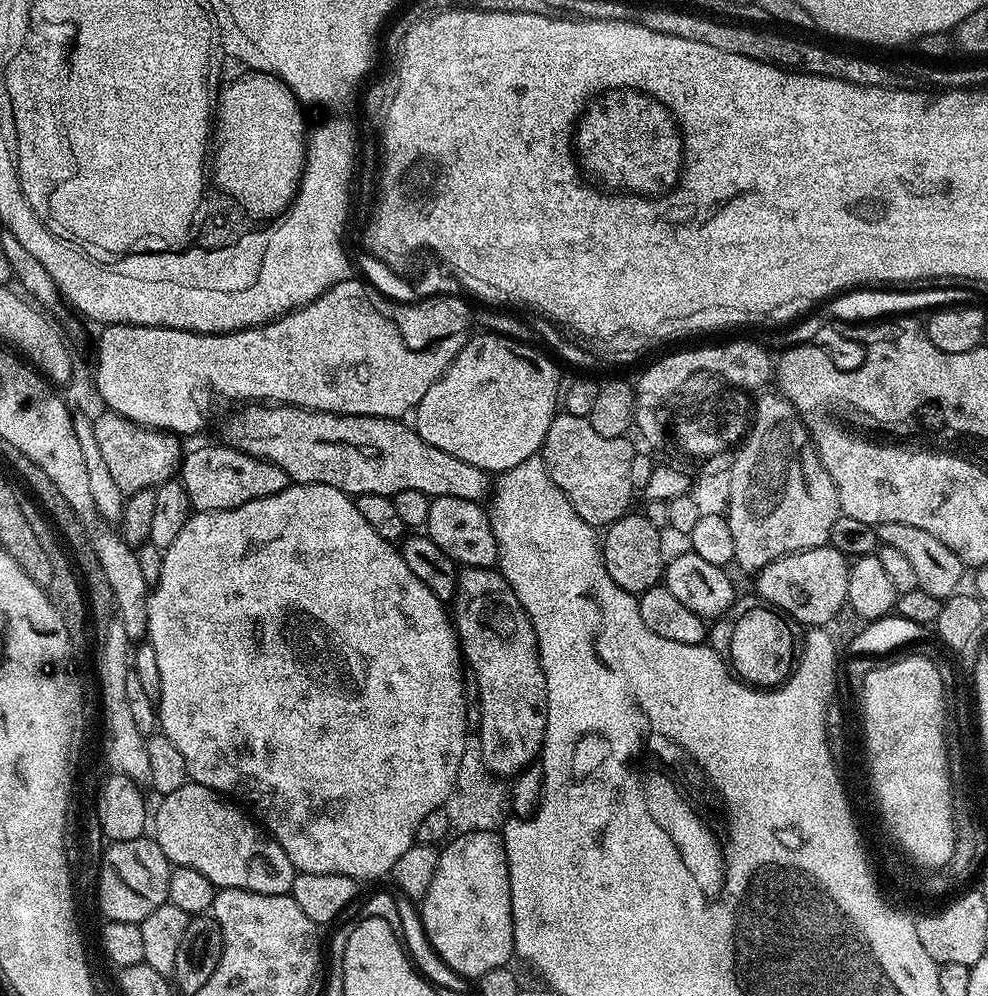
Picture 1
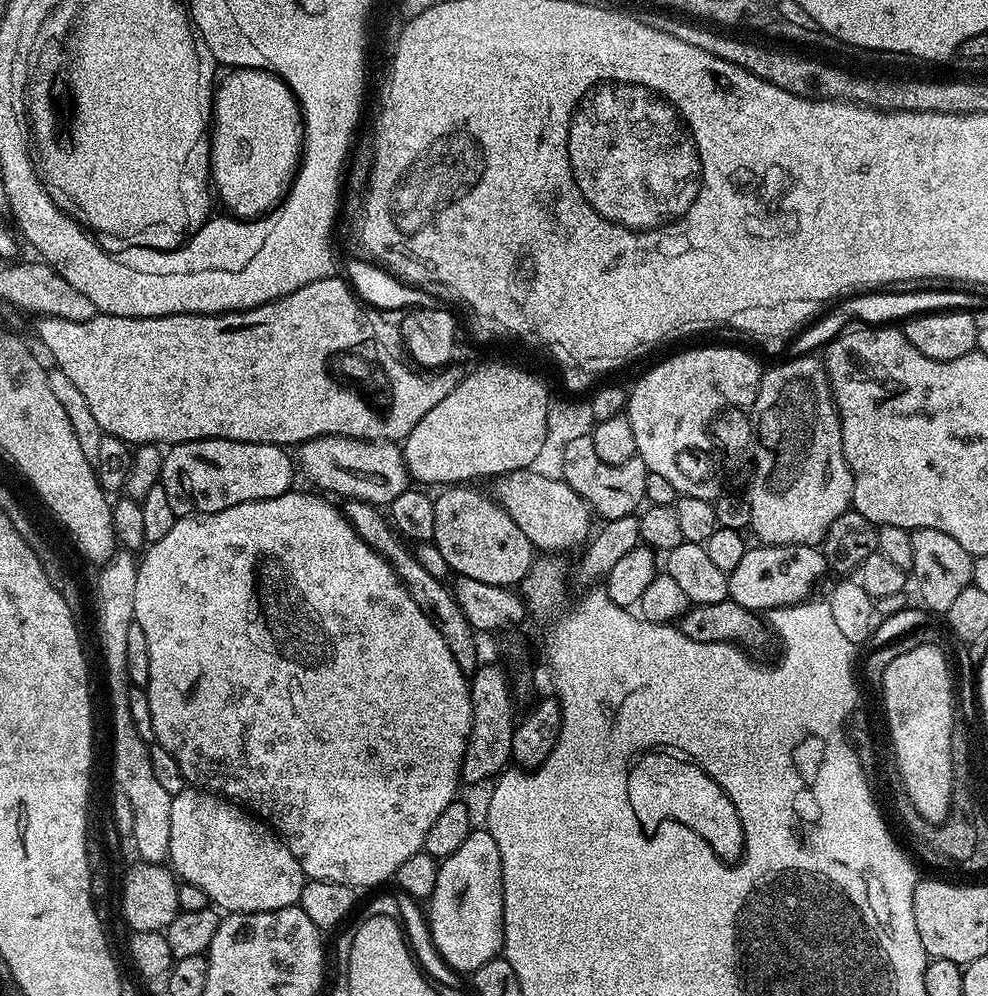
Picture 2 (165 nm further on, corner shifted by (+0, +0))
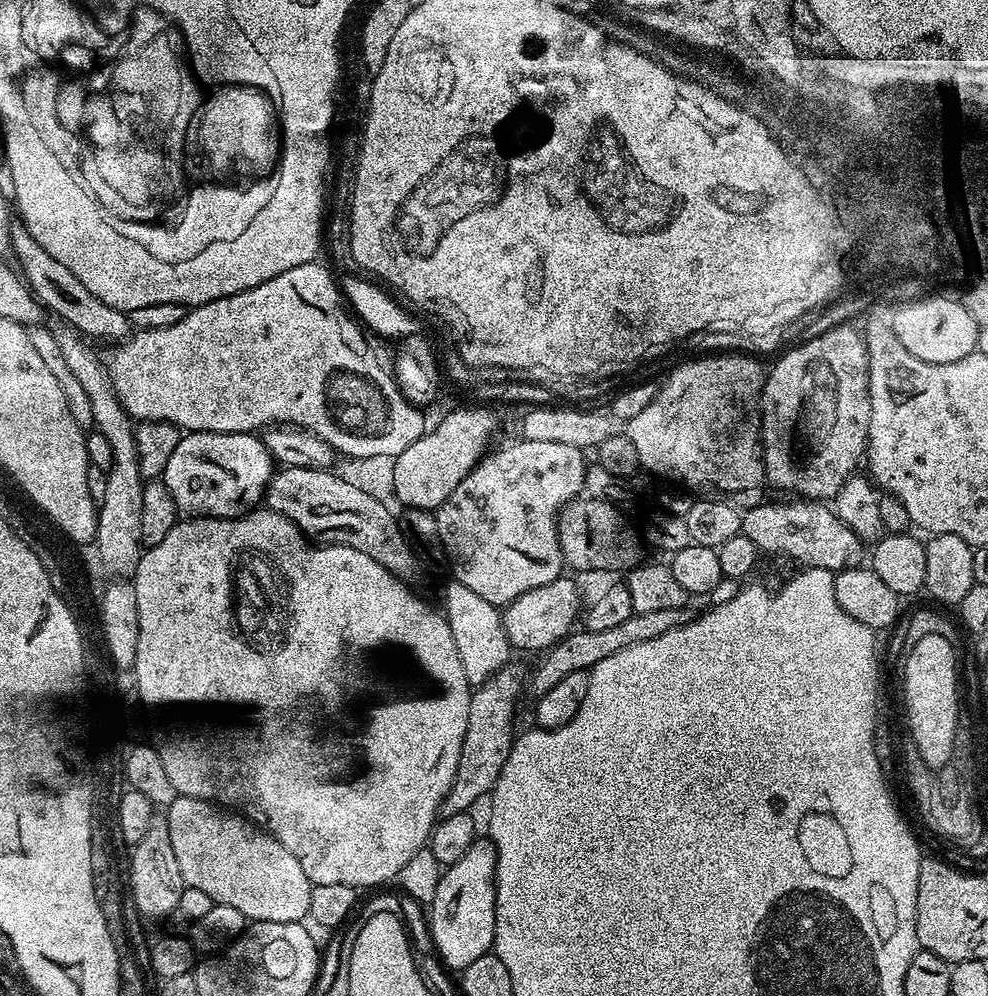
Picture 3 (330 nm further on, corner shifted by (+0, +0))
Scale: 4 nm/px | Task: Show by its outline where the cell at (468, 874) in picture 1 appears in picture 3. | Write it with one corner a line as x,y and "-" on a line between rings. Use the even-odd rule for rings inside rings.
477,838
458,862
443,869
438,894
434,894
434,902
430,906
434,952
444,959
446,967
463,970
470,966
470,962
493,951
495,909
496,848
491,839

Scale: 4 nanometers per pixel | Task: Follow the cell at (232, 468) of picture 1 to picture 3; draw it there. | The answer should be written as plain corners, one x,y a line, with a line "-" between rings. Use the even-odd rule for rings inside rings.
189,432
174,446
162,479
174,498
177,513
192,518
231,518
253,511
265,499
273,471
272,453
259,435

